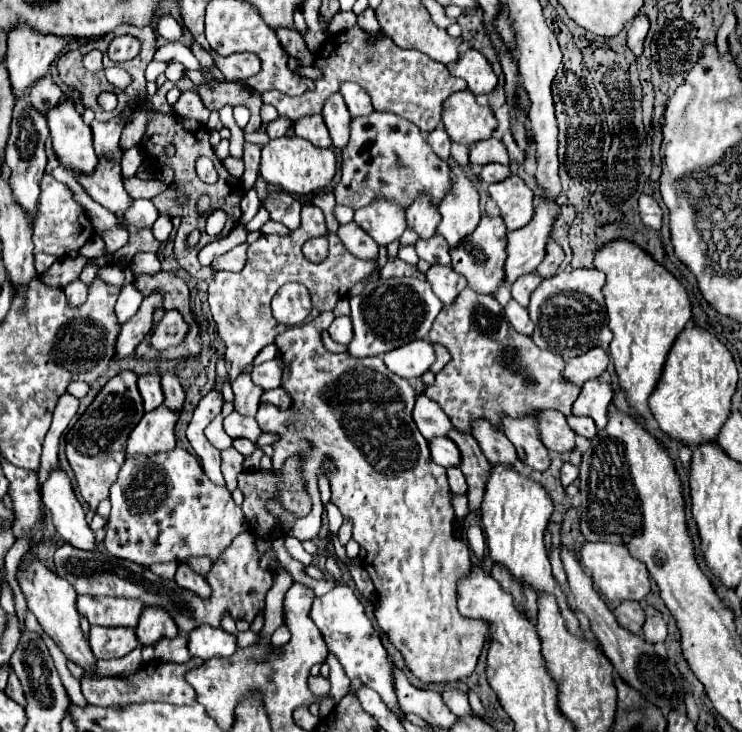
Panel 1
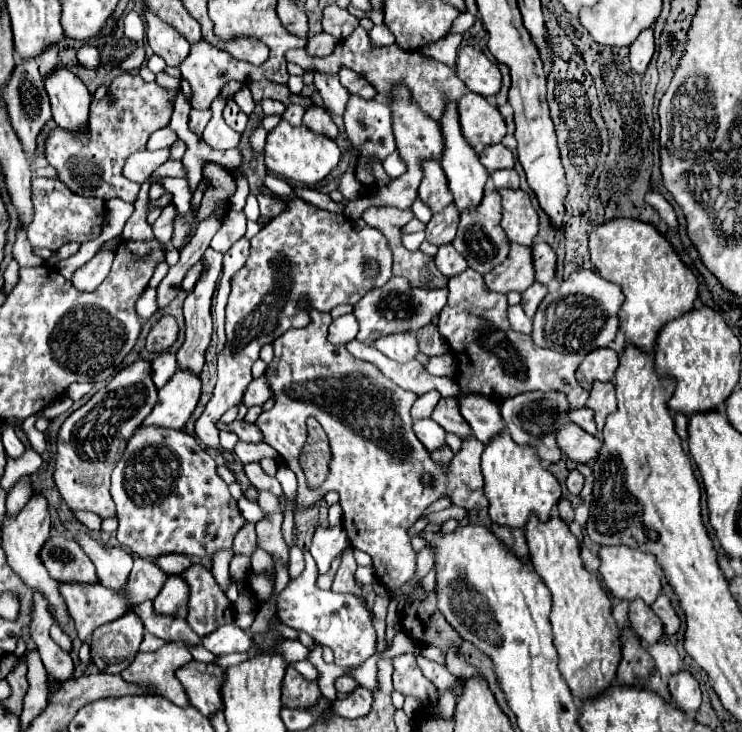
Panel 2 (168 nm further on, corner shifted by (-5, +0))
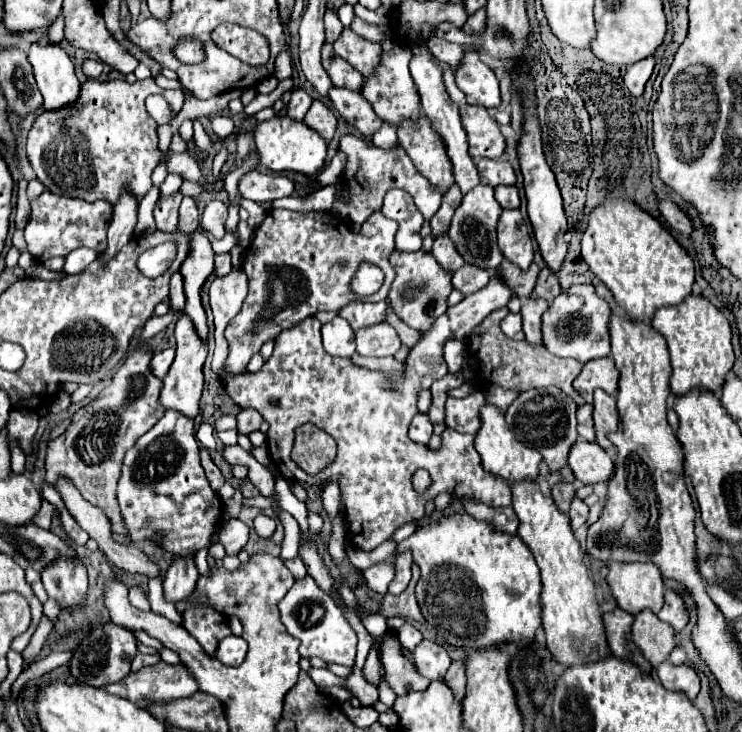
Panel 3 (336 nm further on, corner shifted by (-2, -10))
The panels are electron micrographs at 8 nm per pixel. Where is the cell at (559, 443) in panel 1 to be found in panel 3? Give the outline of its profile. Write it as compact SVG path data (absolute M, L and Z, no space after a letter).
M582 439L570 449L568 465L574 471L574 477L584 485L608 481L614 471L610 455L598 443L588 443Z

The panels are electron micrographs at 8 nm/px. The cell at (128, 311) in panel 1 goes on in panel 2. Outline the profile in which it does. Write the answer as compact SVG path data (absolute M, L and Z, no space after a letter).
M147 289L141 297L139 297L139 301L137 301L137 313L139 313L139 317L143 319L143 321L147 321L155 311L157 311L157 295L155 295L157 291L155 289Z

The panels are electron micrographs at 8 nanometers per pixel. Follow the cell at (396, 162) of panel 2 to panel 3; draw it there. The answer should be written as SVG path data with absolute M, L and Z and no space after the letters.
M384 123L384 127L380 131L376 131L376 135L372 137L372 143L378 143L382 149L390 149L390 147L398 147L398 137L396 137L396 127Z

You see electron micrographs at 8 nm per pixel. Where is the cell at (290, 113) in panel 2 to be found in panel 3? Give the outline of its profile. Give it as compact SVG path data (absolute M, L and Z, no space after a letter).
M296 87L292 91L292 99L290 99L290 105L288 105L288 117L302 121L306 111L310 109L310 105L312 105L312 99L308 97L308 93Z

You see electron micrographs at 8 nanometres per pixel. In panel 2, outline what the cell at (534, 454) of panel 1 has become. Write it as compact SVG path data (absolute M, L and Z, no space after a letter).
M525 391L515 397L509 397L501 403L501 415L509 429L509 435L519 445L533 443L537 447L537 453L547 463L557 463L561 459L561 451L555 441L555 431L559 431L567 423L569 415L569 401L567 395L561 391Z

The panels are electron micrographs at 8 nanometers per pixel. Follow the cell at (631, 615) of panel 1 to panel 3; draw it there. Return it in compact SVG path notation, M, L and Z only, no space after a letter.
M640 611L634 617L632 625L632 641L642 651L642 655L656 669L666 655L676 647L674 631L666 623L662 623L652 611Z

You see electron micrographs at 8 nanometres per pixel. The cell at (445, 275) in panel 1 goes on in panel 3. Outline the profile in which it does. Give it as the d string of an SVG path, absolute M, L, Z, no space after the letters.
M444 235L444 237L438 237L434 239L434 245L432 245L432 255L436 257L436 261L440 263L440 267L444 271L458 271L458 267L464 265L462 257L458 255L458 251L454 249L452 241Z

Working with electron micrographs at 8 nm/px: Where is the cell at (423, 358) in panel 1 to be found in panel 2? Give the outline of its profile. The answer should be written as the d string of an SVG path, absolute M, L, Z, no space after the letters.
M391 333L391 335L379 337L373 343L373 347L379 349L389 359L395 359L399 363L407 363L415 359L415 355L419 353L415 333Z

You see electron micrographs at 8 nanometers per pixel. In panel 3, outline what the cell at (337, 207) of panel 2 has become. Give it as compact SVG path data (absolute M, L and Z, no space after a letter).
M252 171L252 173L248 173L248 175L244 175L240 179L238 189L246 199L262 203L262 201L270 201L270 199L280 199L280 197L292 195L294 183L288 177L262 173L262 171Z

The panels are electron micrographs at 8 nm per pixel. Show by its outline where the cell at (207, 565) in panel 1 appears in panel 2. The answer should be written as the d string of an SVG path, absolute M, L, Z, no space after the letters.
M161 555L161 557L157 557L155 563L167 575L179 575L191 565L191 561L187 557L181 557L181 555Z

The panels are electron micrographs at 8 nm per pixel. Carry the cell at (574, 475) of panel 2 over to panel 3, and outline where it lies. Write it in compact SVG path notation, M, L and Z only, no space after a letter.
M574 495L574 497L572 497L568 517L570 517L572 529L578 529L578 527L580 527L580 525L584 525L584 523L586 523L586 519L588 519L588 505L586 505L578 495Z

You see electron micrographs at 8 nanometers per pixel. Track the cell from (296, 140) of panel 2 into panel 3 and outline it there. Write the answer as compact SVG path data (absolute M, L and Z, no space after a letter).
M272 117L270 121L258 123L254 131L254 141L260 153L262 167L274 173L292 171L292 173L300 173L306 177L314 177L326 163L326 153L328 153L326 141L308 125L294 121L290 117L284 117L284 119Z

